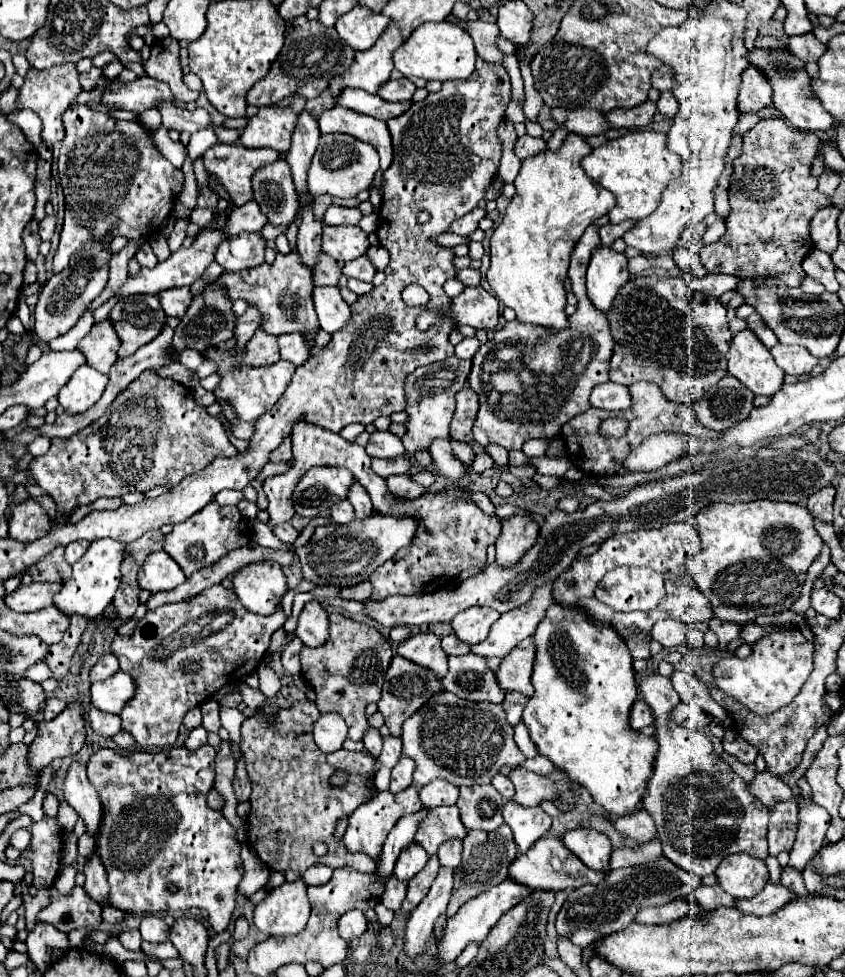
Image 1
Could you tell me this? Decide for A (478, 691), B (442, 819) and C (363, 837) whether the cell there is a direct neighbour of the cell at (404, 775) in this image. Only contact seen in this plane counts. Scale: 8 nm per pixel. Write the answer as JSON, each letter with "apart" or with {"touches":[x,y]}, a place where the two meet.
{"A":"apart","B":"apart","C":{"touches":[400,790]}}

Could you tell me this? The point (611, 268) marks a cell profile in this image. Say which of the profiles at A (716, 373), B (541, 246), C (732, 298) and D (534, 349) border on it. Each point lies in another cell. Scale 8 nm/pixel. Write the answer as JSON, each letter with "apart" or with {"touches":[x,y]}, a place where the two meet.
{"A":{"touches":[616,294]},"B":"apart","C":"apart","D":{"touches":[585,283]}}

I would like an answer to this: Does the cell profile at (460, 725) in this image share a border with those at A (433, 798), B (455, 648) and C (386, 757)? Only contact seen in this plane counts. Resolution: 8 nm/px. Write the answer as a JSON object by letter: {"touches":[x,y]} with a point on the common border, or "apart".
{"A":{"touches":[442,779]},"B":"apart","C":{"touches":[401,746]}}

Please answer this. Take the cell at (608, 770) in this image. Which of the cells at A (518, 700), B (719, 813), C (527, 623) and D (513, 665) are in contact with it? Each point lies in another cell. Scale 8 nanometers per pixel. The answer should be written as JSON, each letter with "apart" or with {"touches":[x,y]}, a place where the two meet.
{"A":{"touches":[524,708]},"B":{"touches":[651,767]},"C":{"touches":[540,620]},"D":{"touches":[532,668]}}

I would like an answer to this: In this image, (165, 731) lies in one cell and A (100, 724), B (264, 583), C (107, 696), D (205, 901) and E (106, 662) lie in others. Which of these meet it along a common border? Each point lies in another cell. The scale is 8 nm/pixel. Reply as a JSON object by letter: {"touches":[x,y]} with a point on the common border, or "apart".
{"A":{"touches":[120,722]},"B":{"touches":[250,610]},"C":{"touches":[134,688]},"D":{"touches":[155,750]},"E":{"touches":[116,659]}}

